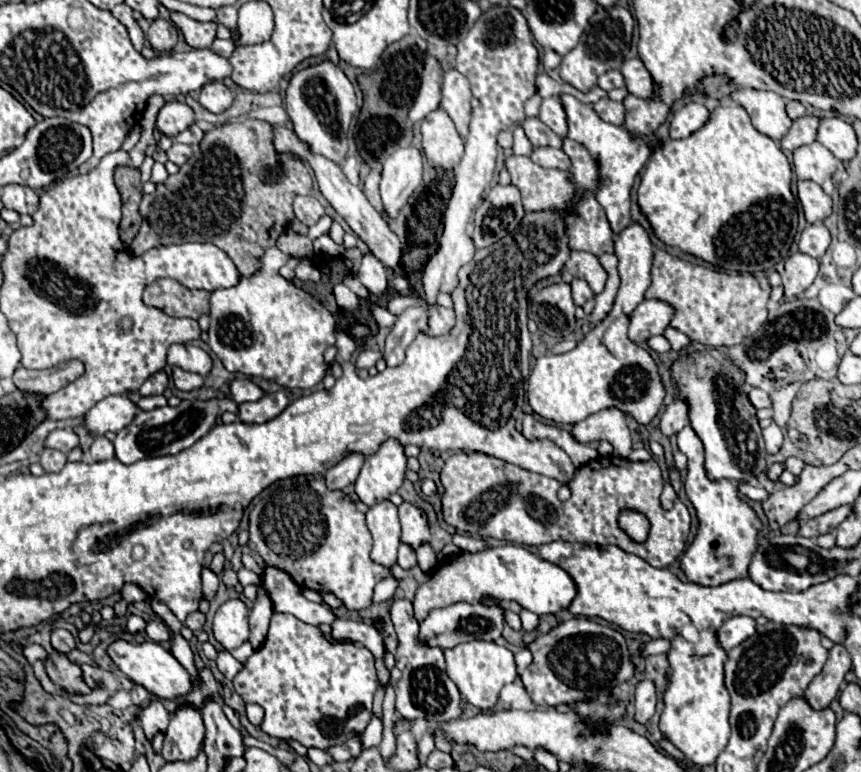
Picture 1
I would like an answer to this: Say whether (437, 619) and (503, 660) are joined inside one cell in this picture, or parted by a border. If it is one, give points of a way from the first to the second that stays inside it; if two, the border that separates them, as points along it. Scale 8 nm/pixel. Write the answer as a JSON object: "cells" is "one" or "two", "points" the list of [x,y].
{"cells":"two","points":[[443,649],[454,648],[454,646],[457,646],[458,644],[471,642],[472,640],[500,642]]}

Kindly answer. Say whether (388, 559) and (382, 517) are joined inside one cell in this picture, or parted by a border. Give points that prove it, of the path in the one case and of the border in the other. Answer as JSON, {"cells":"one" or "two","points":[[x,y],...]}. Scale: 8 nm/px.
{"cells":"one","points":[[386,538]]}

